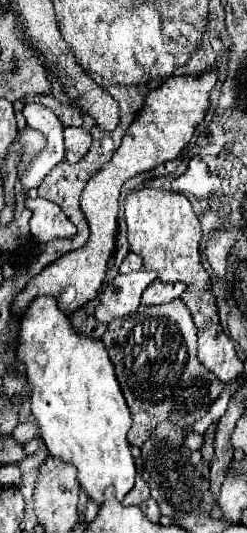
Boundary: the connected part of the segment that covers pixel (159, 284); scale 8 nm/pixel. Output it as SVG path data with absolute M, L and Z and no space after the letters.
M160 279L152 281L142 293L142 305L164 305L178 299L184 291L184 283L164 283Z

